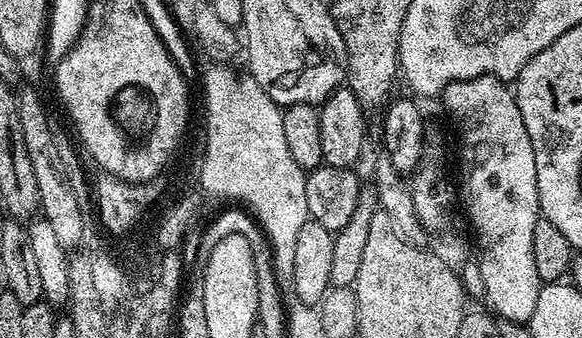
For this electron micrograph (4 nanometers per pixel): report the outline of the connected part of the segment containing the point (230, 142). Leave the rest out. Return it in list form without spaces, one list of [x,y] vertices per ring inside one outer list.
[[[213,66],[215,68],[211,69],[209,73],[205,76],[205,154],[203,154],[203,159],[200,161],[205,166],[205,171],[199,174],[199,181],[201,181],[201,188],[206,192],[209,196],[222,196],[225,200],[238,200],[236,202],[238,205],[244,206],[252,215],[255,217],[260,229],[265,233],[266,240],[269,241],[270,248],[273,249],[273,268],[274,274],[277,276],[278,286],[282,290],[289,290],[293,288],[293,275],[295,274],[295,242],[299,242],[299,230],[303,227],[303,222],[305,220],[310,219],[310,214],[308,212],[307,206],[307,186],[305,185],[306,179],[306,169],[300,168],[299,165],[295,162],[295,158],[291,158],[291,150],[287,150],[287,137],[283,135],[283,118],[281,117],[282,109],[278,106],[277,103],[273,99],[268,96],[263,89],[258,86],[256,82],[254,82],[251,78],[244,78],[245,80],[236,80],[235,77],[232,76],[231,73],[228,72],[228,67],[225,66]]]

